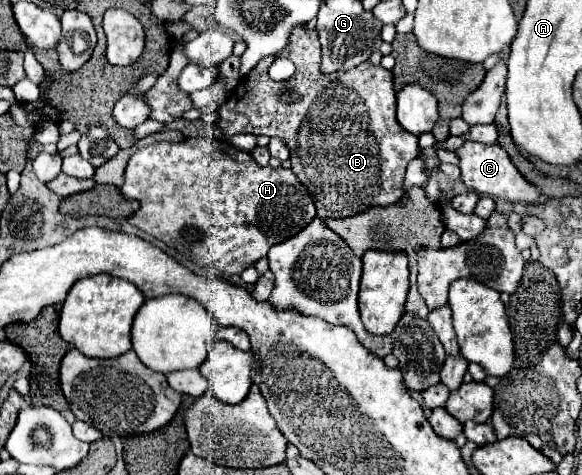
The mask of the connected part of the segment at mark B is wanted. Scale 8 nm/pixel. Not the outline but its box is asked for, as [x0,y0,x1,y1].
[217,24,419,220]

